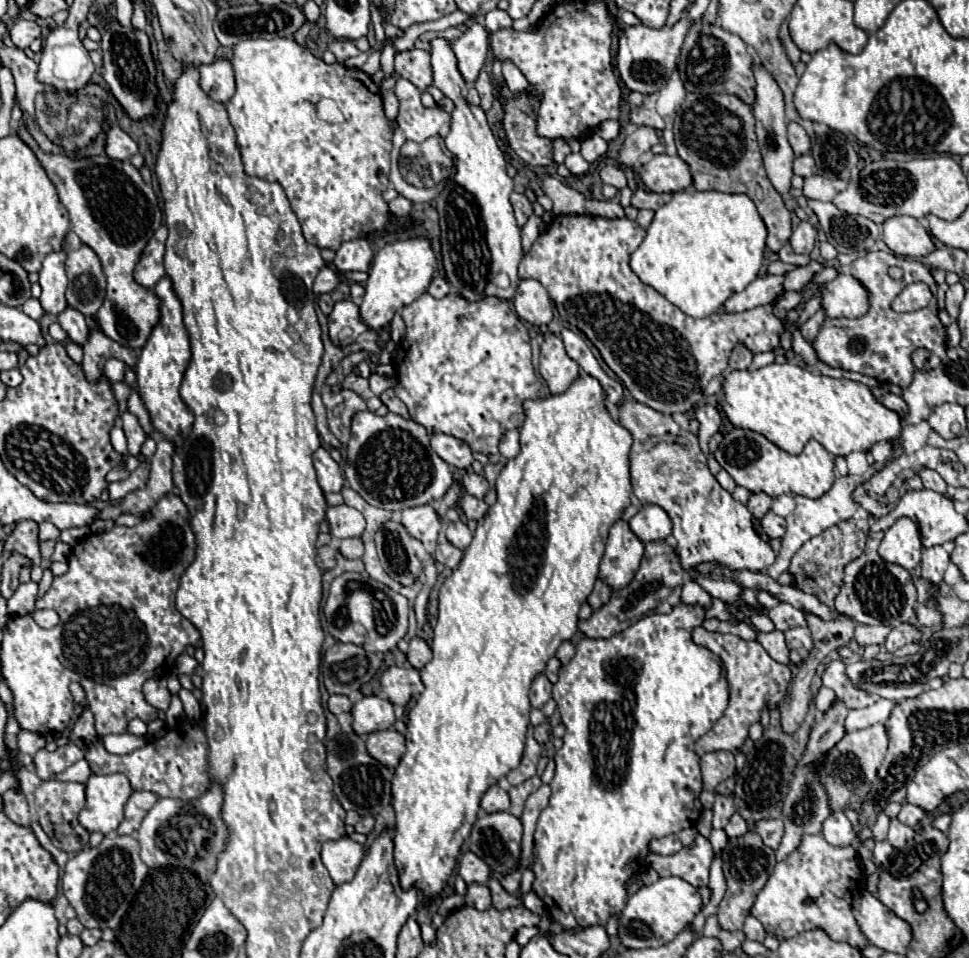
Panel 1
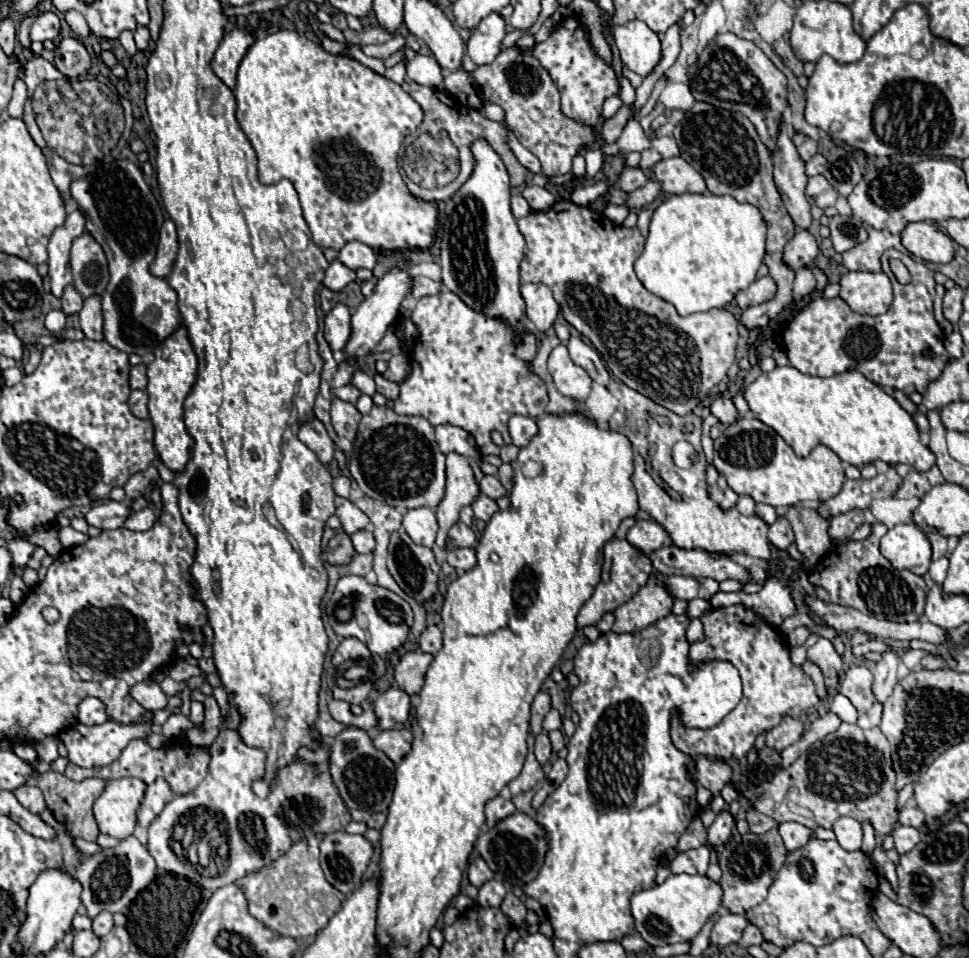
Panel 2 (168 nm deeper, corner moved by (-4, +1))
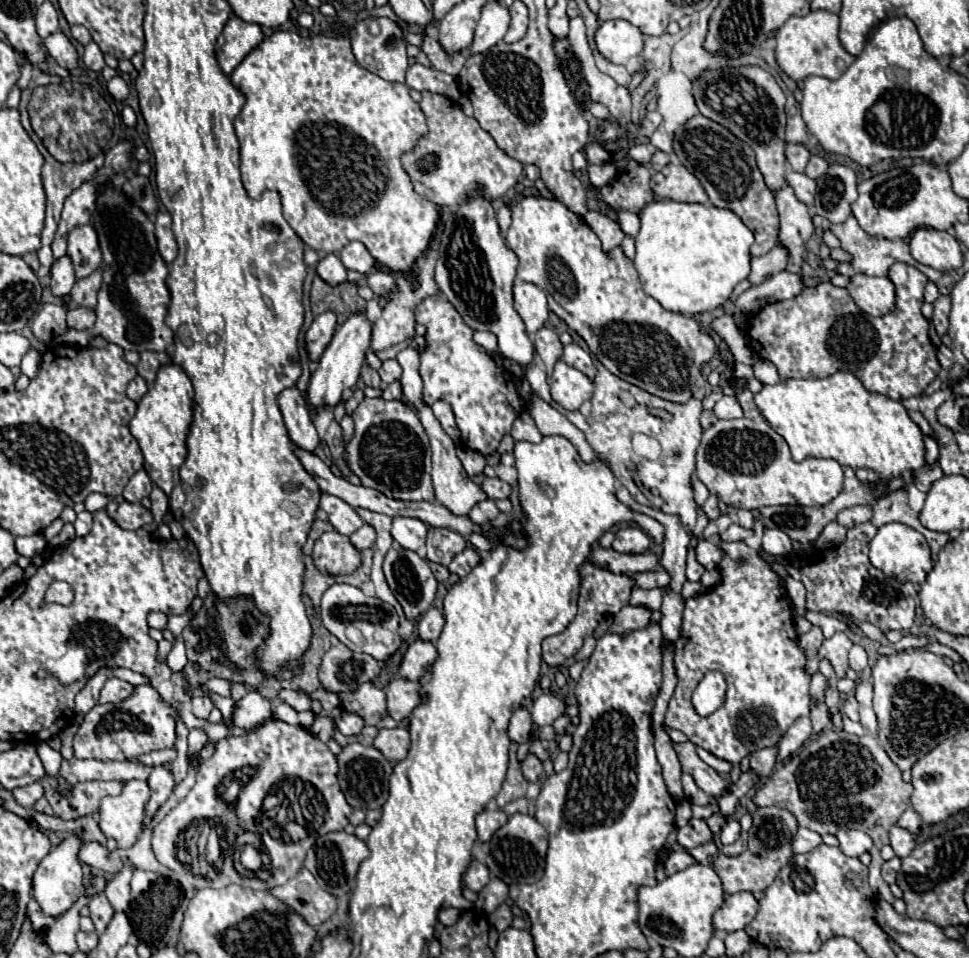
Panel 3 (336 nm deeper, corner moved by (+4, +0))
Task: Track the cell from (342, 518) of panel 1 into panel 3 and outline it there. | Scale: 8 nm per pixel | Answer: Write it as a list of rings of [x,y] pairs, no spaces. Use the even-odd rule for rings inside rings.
[[[329,493],[321,495],[321,509],[329,515],[329,523],[341,535],[351,535],[363,525],[361,517],[357,515],[357,511],[351,505],[347,505],[345,501],[341,501],[339,497],[333,497]]]

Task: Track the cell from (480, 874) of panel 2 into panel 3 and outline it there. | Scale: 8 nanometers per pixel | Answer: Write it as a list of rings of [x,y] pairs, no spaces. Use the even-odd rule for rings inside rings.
[[[471,861],[471,865],[467,867],[465,875],[463,875],[463,883],[471,889],[471,891],[481,891],[489,881],[489,869],[479,863],[479,861]]]

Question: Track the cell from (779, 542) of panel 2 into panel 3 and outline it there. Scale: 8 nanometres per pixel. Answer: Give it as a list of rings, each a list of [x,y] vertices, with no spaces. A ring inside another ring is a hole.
[[[765,529],[763,551],[769,555],[787,555],[791,551],[791,539],[781,529]]]

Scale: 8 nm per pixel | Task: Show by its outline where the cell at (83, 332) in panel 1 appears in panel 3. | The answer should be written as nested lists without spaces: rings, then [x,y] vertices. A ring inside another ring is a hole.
[[[65,255],[61,257],[59,261],[53,263],[51,267],[51,293],[55,297],[65,297],[71,293],[73,285],[75,285],[75,275],[73,275],[73,265],[71,265],[71,259]]]

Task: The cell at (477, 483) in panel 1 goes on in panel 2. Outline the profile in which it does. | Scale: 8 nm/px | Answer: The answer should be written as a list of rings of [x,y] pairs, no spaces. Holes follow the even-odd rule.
[[[483,476],[483,480],[479,482],[479,486],[481,486],[481,492],[485,496],[493,498],[493,500],[497,500],[497,498],[501,498],[501,496],[507,494],[507,490],[503,488],[503,484],[499,482],[497,476]]]

